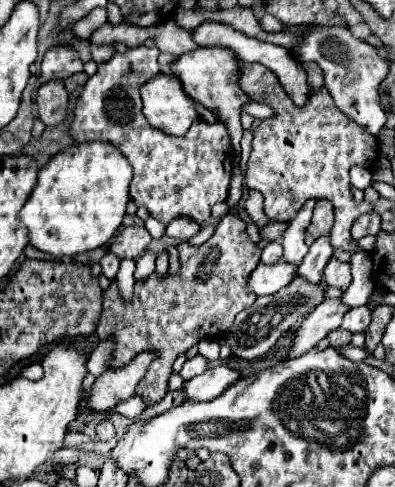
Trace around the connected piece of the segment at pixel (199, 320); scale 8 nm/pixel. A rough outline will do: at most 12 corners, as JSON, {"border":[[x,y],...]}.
{"border":[[236,214],[176,248],[182,270],[104,292],[112,368],[158,350],[136,388],[164,398],[172,364],[256,296],[260,262]]}

